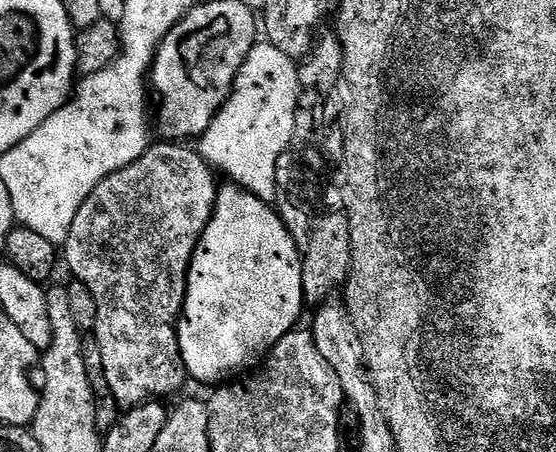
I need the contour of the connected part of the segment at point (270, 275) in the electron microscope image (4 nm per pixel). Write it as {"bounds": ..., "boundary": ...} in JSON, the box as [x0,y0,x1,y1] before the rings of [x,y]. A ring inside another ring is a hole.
{"bounds":[178,184,306,384],"boundary":[[[235,184],[227,185],[221,185],[216,191],[216,207],[192,257],[188,291],[178,327],[180,355],[193,383],[224,384],[263,363],[278,340],[297,329],[300,309],[306,306],[299,248],[279,213],[257,194]]]}

